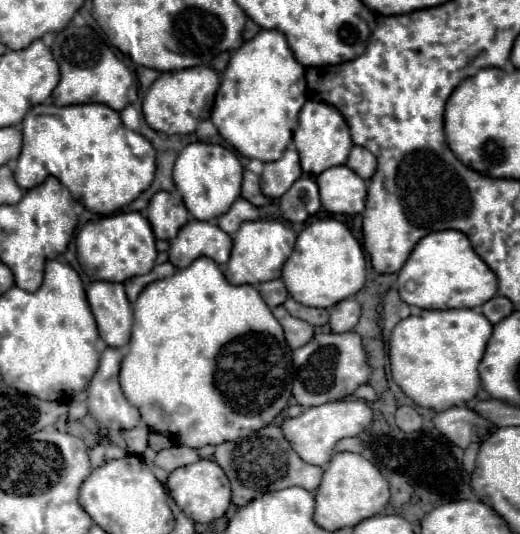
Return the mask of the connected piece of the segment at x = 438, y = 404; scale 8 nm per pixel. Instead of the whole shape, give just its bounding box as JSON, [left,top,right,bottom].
[390,309,492,411]

